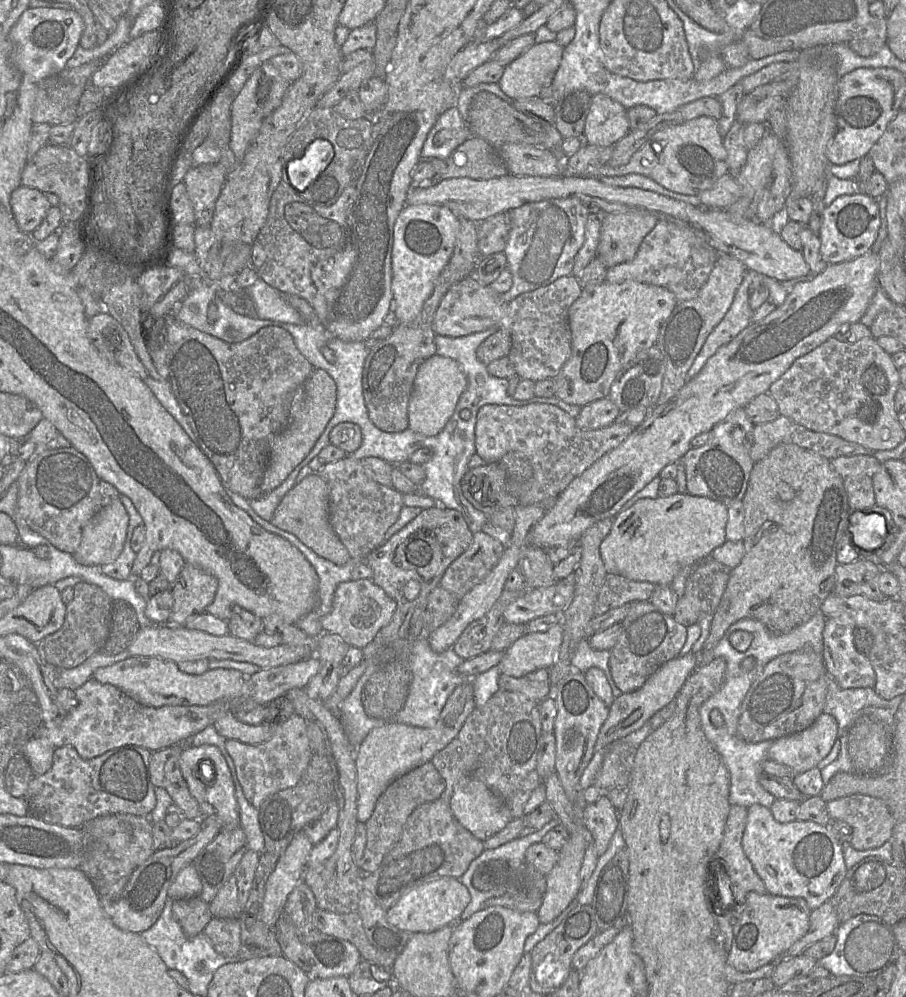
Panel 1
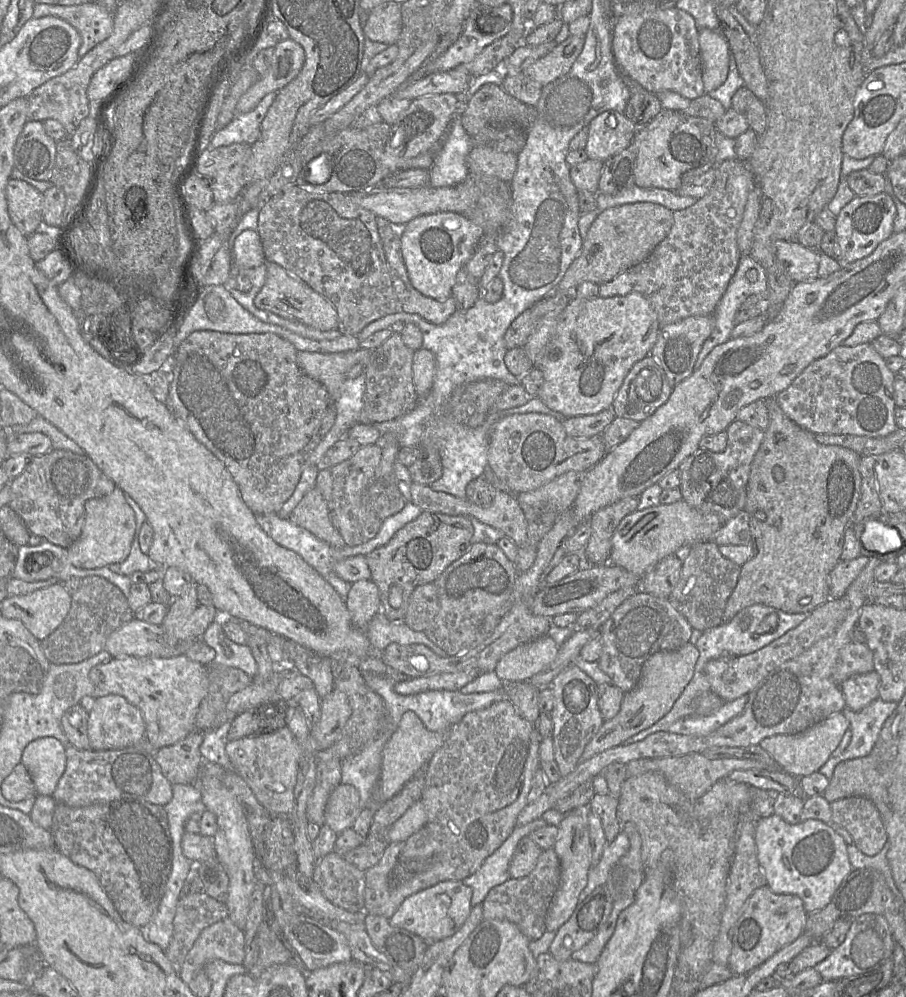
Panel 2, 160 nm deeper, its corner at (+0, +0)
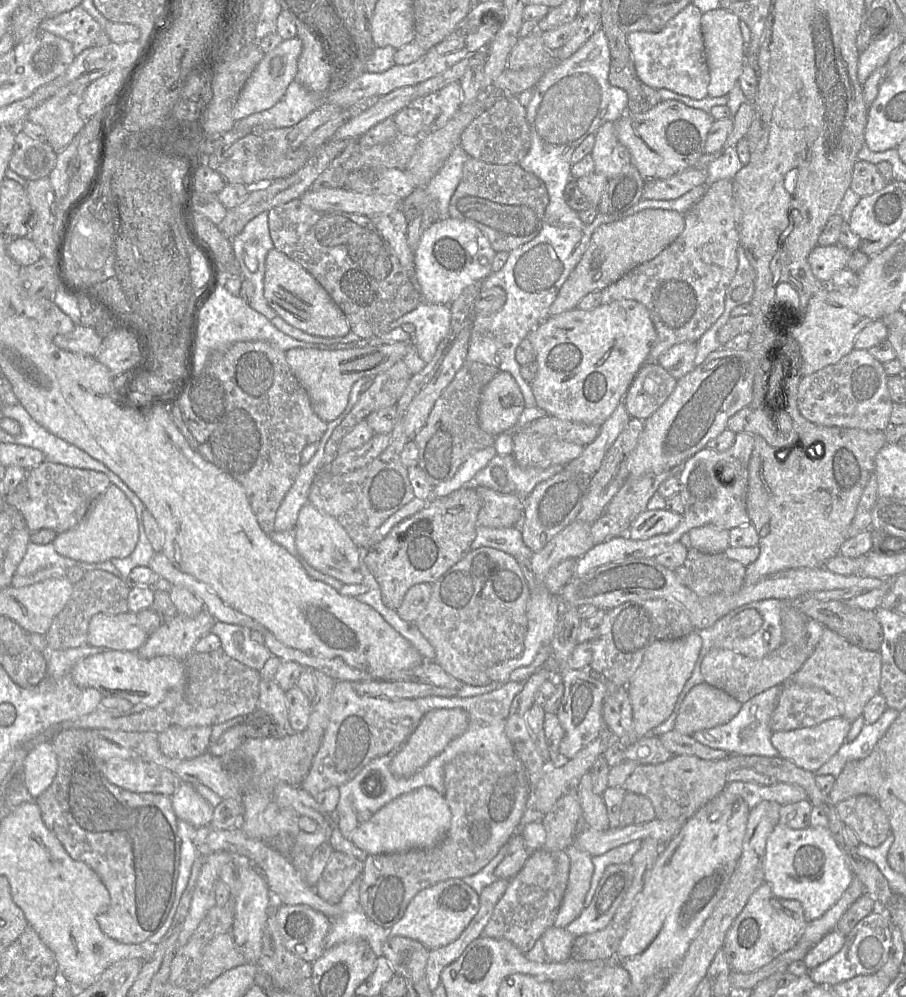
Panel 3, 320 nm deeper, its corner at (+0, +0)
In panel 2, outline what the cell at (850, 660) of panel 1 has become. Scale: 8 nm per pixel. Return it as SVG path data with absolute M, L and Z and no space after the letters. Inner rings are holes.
M875 670L851 676L840 685L846 707L853 711L862 710L879 698L878 686L879 675Z

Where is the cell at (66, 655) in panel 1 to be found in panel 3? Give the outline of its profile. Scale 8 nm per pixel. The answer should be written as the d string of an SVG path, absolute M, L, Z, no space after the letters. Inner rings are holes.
M104 570L84 571L83 577L73 585L73 591L64 608L54 618L45 637L50 650L65 650L69 648L77 648L88 645L88 626L91 618L98 613L117 615L129 611L128 594L130 588L125 584L122 578L115 576Z

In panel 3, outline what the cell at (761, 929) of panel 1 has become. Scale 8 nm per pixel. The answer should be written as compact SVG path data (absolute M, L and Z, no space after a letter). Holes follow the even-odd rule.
M764 882L753 892L726 934L722 949L731 970L749 974L770 963L800 941L807 924L799 901L776 897Z

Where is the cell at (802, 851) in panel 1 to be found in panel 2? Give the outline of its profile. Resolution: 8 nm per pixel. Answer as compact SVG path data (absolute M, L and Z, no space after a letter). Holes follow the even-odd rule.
M775 813L756 818L755 843L767 886L777 894L799 896L809 915L829 904L853 870L847 853L848 844L832 824L820 820L789 824Z

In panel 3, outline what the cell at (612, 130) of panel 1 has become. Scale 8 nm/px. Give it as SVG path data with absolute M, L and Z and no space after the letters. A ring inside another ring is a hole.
M606 122L595 133L595 144L590 154L595 172L610 179L631 165L631 156L616 135L616 122Z

